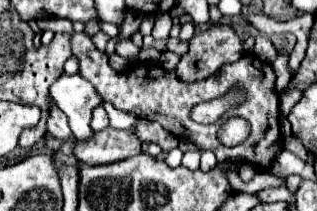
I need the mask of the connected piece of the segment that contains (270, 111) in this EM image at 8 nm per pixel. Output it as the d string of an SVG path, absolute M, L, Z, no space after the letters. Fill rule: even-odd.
M40 18L38 20L40 30L52 30L52 32L68 32L72 34L72 54L80 60L80 74L82 78L86 78L96 90L98 94L102 94L104 102L114 104L118 110L126 110L130 114L136 114L138 118L144 120L152 120L164 126L164 130L172 132L178 138L186 138L196 142L198 146L212 150L218 158L218 162L246 162L252 164L258 172L264 172L272 166L272 162L278 158L280 154L280 144L282 144L282 132L280 132L280 100L278 100L278 92L274 88L276 76L274 70L268 62L264 62L262 68L262 60L248 54L242 56L238 62L226 64L210 78L202 80L202 82L182 82L174 72L156 68L156 78L142 78L140 74L144 74L148 70L148 66L140 64L134 70L126 70L126 72L116 72L114 68L110 68L108 64L108 56L104 52L98 52L92 38L86 36L84 32L74 32L72 22L66 18ZM232 88L240 90L246 94L246 102L238 104L234 108L230 108L222 118L218 118L218 122L214 124L198 124L190 118L190 110L200 104L200 102L208 102L220 96L226 96ZM230 116L240 116L246 118L252 124L252 132L248 136L248 140L240 146L234 148L226 148L218 142L216 132L218 128L230 118ZM256 146L258 150L262 150L262 158L256 158Z

